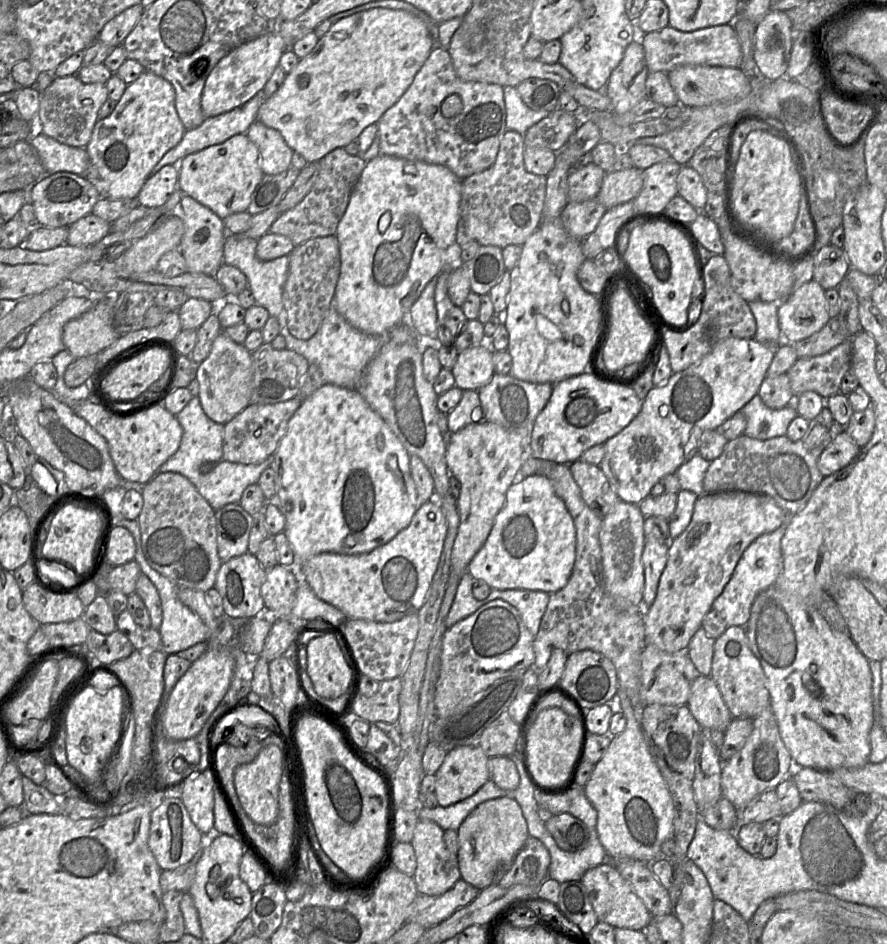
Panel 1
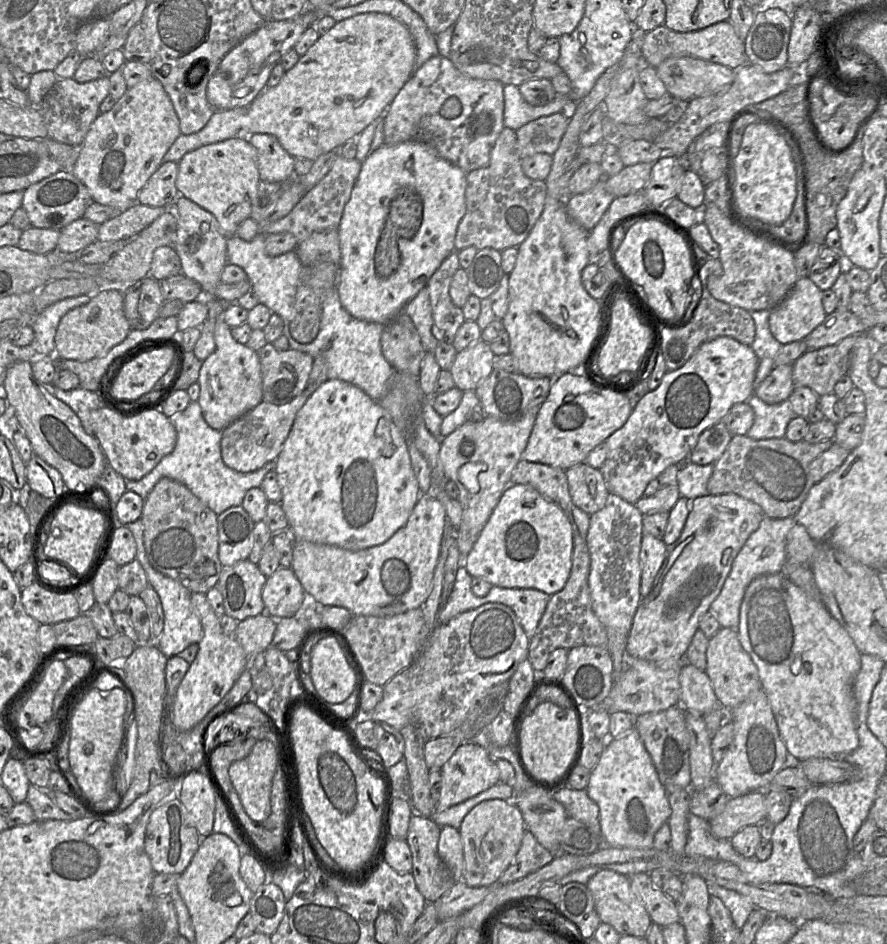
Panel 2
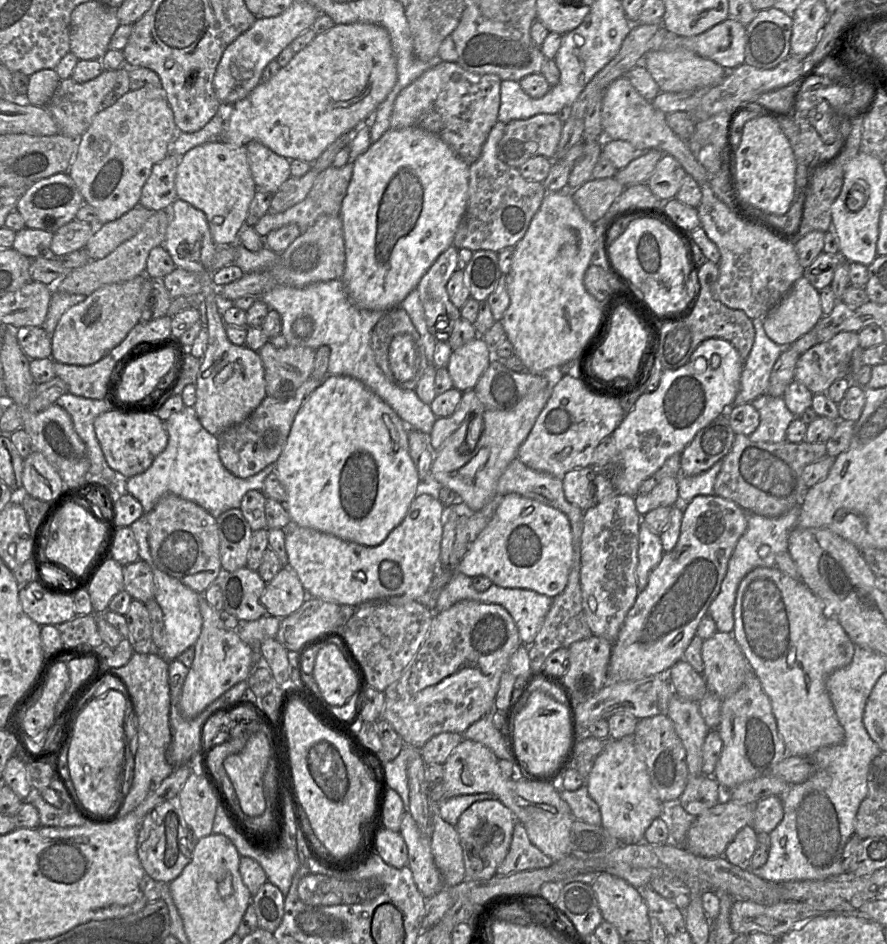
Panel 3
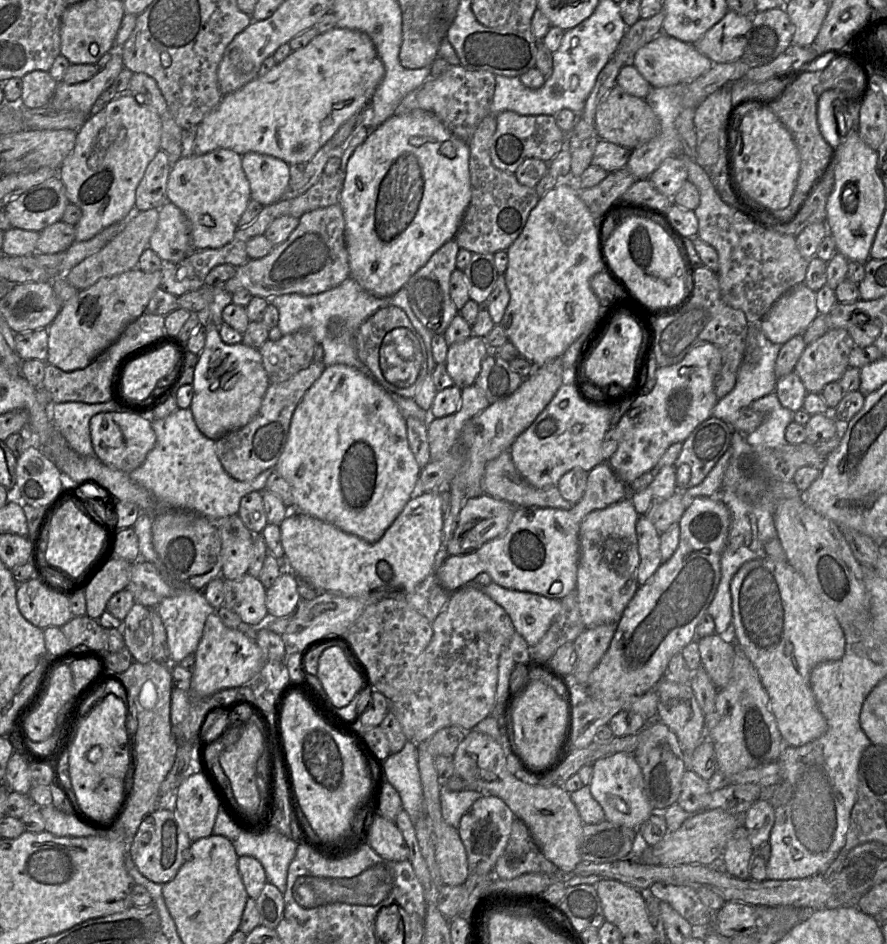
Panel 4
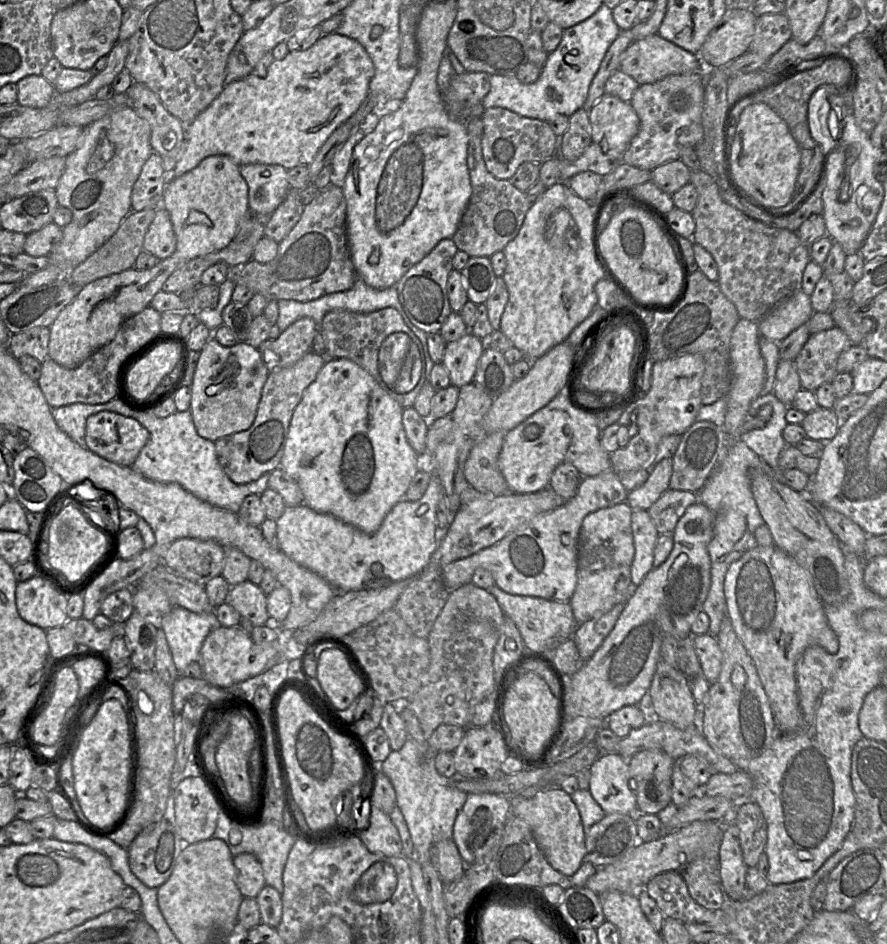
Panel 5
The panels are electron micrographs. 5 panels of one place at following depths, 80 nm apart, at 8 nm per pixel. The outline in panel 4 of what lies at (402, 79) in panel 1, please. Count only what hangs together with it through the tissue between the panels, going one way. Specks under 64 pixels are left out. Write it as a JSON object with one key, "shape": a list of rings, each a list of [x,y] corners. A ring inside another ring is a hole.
{"shape":[[[335,27],[318,34],[310,43],[277,63],[267,74],[256,77],[240,89],[226,94],[195,128],[192,154],[230,149],[243,155],[256,152],[291,164],[308,163],[358,110],[371,102],[385,75],[372,39],[364,32]]]}

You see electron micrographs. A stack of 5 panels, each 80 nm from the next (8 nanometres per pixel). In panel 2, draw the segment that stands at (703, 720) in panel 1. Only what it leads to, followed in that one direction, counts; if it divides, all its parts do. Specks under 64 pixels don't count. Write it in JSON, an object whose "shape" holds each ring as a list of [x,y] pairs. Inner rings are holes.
{"shape":[[[683,661],[679,682],[680,704],[687,711],[703,715],[720,706],[708,675],[691,663]]]}

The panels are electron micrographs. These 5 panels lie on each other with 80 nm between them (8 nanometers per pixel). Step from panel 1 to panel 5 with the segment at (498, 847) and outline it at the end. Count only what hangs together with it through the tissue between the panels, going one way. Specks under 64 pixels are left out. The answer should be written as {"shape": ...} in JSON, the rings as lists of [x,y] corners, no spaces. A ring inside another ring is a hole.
{"shape":[[[467,794],[467,799],[456,816],[452,832],[452,840],[466,865],[482,860],[492,849],[497,849],[498,853],[498,845],[510,814],[510,800],[505,796]]]}

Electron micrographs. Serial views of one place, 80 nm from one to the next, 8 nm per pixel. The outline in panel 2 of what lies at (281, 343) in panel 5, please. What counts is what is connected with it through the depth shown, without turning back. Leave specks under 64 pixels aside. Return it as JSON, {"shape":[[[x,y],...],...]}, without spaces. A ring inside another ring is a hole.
{"shape":[[[266,343],[258,352],[263,400],[283,405],[300,395],[307,386],[314,358],[298,350],[278,351]]]}

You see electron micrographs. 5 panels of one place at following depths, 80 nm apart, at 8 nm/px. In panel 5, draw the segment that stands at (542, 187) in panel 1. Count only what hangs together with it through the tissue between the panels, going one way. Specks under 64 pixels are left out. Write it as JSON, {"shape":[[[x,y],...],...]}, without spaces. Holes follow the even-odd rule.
{"shape":[[[482,116],[469,118],[466,128],[469,138],[467,166],[472,194],[452,239],[458,250],[466,252],[470,257],[490,258],[494,253],[502,251],[518,235],[533,203],[529,201],[526,192],[516,188],[509,180],[496,178],[487,170],[482,151],[484,132]]]}

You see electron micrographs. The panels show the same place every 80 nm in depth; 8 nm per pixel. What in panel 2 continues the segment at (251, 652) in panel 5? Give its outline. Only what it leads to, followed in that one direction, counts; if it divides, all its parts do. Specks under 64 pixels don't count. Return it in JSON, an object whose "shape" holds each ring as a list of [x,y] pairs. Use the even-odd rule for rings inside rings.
{"shape":[[[192,593],[191,603],[199,615],[203,638],[198,643],[199,650],[194,661],[181,681],[172,706],[171,723],[181,732],[187,732],[199,724],[204,717],[218,705],[239,679],[242,672],[248,669],[248,656],[235,639],[227,635],[220,624],[220,617],[214,612],[206,594]]]}

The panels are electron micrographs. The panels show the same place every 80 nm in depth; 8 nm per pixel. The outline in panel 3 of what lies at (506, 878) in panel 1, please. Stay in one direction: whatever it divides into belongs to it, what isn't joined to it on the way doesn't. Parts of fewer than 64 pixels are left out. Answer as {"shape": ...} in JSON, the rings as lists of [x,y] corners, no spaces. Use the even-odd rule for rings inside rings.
{"shape":[[[518,821],[514,825],[511,844],[496,874],[509,875],[519,871],[546,868],[553,860],[540,851],[530,841],[523,825]]]}

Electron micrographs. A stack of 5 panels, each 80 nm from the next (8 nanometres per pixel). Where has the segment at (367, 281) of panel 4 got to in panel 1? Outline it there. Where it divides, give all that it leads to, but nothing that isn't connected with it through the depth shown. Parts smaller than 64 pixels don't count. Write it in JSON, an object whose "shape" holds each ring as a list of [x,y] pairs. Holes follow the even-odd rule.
{"shape":[[[378,155],[366,163],[353,190],[345,213],[336,228],[336,238],[340,251],[340,273],[333,297],[333,307],[354,328],[373,336],[384,337],[402,322],[408,321],[408,312],[419,298],[423,289],[443,271],[444,254],[448,247],[456,242],[456,230],[459,220],[462,180],[449,168],[439,164],[430,164],[420,160],[407,160],[387,155]]]}

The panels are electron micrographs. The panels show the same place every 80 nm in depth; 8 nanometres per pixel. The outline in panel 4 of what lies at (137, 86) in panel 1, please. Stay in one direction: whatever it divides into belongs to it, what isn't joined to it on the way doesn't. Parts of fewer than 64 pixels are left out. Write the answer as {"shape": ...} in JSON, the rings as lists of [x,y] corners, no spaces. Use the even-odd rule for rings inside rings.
{"shape":[[[126,90],[126,94],[116,97],[101,110],[89,115],[77,131],[76,144],[58,170],[70,204],[82,211],[82,216],[75,225],[75,242],[87,241],[129,215],[135,205],[136,188],[148,164],[160,151],[161,127],[161,119],[154,109],[139,104]]]}

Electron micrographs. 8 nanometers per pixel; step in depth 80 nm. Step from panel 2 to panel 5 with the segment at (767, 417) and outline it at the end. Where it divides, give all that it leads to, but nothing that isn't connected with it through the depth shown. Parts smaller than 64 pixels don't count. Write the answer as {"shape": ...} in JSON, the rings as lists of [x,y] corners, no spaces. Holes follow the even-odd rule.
{"shape":[[[773,393],[761,394],[752,403],[749,416],[756,416],[759,408],[766,404],[773,407],[773,415],[765,427],[741,432],[738,439],[744,442],[772,469],[780,472],[778,458],[786,447],[783,431],[788,424],[785,418],[788,406],[780,402]]]}

